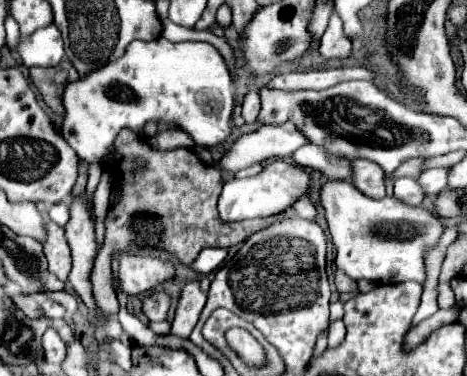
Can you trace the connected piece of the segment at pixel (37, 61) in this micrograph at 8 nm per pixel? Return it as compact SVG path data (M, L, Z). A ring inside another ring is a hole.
M47 25L31 33L31 37L19 37L17 55L25 67L55 67L63 59L63 39L55 25Z

